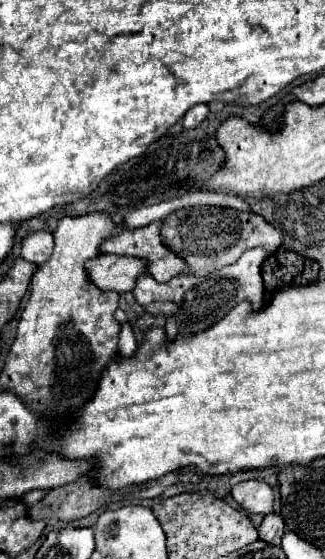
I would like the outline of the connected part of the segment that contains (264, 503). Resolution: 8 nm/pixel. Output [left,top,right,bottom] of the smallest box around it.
[231,482,273,514]

